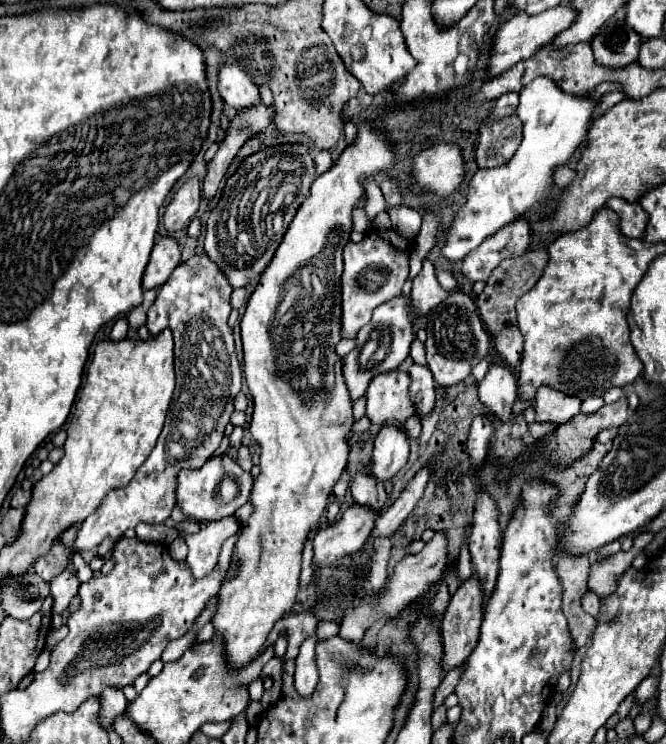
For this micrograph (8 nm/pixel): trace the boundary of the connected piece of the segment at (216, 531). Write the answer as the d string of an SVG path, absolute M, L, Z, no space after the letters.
M226 517L226 519L218 519L218 521L202 521L200 531L196 535L182 533L184 541L190 547L186 563L190 563L194 577L200 579L202 575L208 575L214 569L214 565L218 563L222 543L230 535L238 533L238 529L240 529L240 525L236 523L236 519Z

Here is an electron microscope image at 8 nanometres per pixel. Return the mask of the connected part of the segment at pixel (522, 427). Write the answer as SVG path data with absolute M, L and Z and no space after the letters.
M520 413L520 415L514 419L514 425L512 425L510 437L512 437L512 439L522 439L522 437L526 435L526 431L528 431L528 425L526 425L526 421L524 421L522 413Z

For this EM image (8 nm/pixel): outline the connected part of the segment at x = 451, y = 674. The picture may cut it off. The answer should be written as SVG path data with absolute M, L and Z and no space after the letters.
M460 665L458 669L452 669L452 671L448 671L448 673L444 675L442 683L438 685L438 689L436 689L436 693L434 693L434 707L440 707L440 705L444 703L444 699L454 691L454 687L456 687L460 675L462 675L462 665Z

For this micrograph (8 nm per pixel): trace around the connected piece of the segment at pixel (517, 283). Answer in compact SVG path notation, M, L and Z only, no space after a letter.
M532 249L532 251L528 251L528 253L520 255L520 257L504 259L492 271L492 275L488 277L486 287L480 293L480 297L476 297L476 305L478 305L480 317L482 317L484 325L488 327L488 333L492 335L492 341L494 341L494 347L496 347L496 353L498 353L498 357L502 359L502 363L506 367L516 367L516 363L520 361L522 343L524 343L522 333L518 331L518 321L516 321L514 305L516 305L518 297L522 297L526 291L530 291L538 283L546 263L548 263L546 249Z

